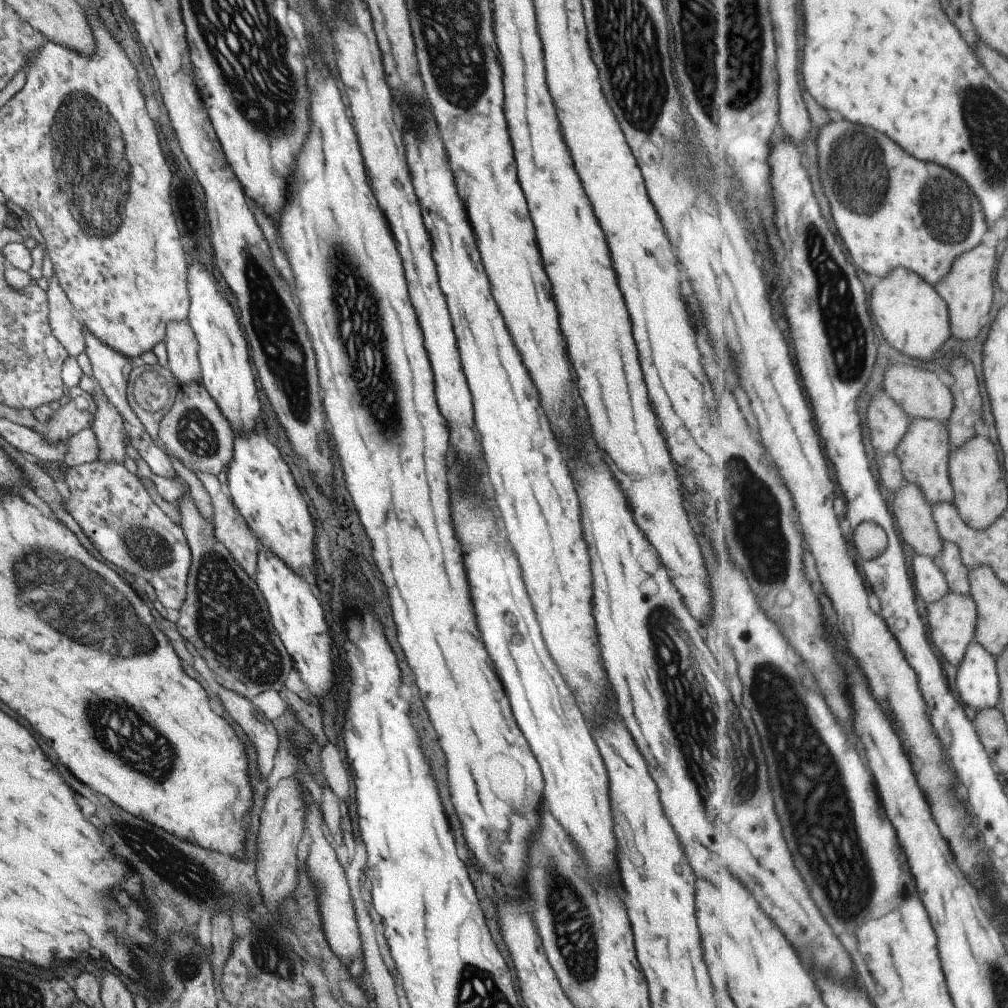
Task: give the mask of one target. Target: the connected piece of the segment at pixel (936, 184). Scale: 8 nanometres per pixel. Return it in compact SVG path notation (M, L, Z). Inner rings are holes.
M833 120L826 124L818 134L816 146L823 188L833 210L831 217L852 261L865 273L884 279L897 268L907 268L936 286L948 277L963 253L981 244L989 228L981 199L953 170L935 162L921 162L907 154L887 134L849 120Z

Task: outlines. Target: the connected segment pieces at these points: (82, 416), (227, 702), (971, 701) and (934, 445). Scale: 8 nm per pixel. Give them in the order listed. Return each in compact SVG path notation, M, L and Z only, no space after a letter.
M71 387L66 398L51 419L37 431L48 443L68 439L71 435L92 426L96 411L92 396L80 387Z
M219 686L219 698L233 722L239 724L239 728L253 743L256 765L262 779L266 780L273 766L280 729L273 725L250 699L234 693L231 689Z
M976 640L968 650L967 657L956 672L956 690L960 699L976 712L1000 707L1003 691L996 657Z
M911 419L903 440L896 446L895 454L901 459L905 480L918 484L930 503L953 503L955 490L949 472L952 454L947 424L937 419Z

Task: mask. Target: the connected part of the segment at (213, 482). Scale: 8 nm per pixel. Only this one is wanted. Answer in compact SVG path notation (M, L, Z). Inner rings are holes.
M195 471L194 475L200 479L213 507L212 535L226 548L245 574L253 579L256 575L256 556L258 555L254 534L237 512L230 497L223 494L221 484L215 475L199 471Z

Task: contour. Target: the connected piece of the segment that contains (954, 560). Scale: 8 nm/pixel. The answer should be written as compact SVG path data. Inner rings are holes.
M944 541L944 549L938 554L935 562L945 574L950 590L969 595L971 582L969 568L963 562L960 546L951 541Z

